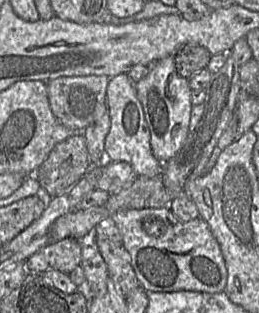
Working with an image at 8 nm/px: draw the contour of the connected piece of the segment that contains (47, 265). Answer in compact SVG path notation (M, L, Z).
M64 238L49 242L25 261L29 273L42 274L47 270L57 270L69 274L80 265L82 243L74 238Z

